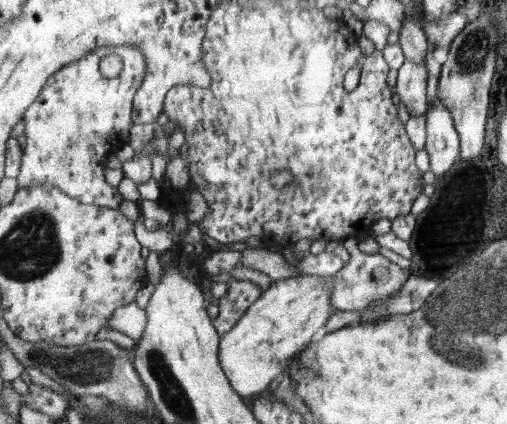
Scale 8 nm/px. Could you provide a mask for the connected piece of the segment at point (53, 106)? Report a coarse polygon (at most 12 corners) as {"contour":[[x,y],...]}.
{"contour":[[134,45],[56,71],[23,116],[18,189],[119,209],[103,161],[146,77]]}

